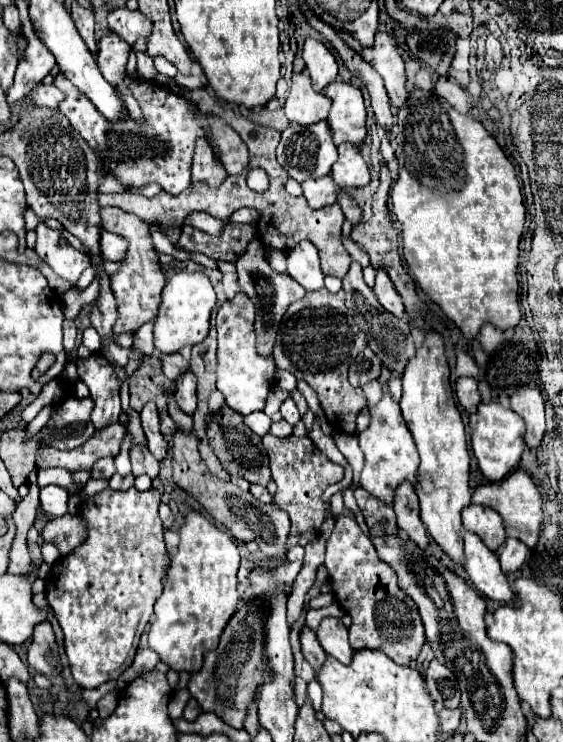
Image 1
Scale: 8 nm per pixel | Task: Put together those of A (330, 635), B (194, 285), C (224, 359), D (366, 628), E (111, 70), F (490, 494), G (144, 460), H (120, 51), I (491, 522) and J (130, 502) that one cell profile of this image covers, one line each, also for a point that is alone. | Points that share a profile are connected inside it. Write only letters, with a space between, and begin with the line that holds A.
A
B
C
D
E H
F
G
I
J

